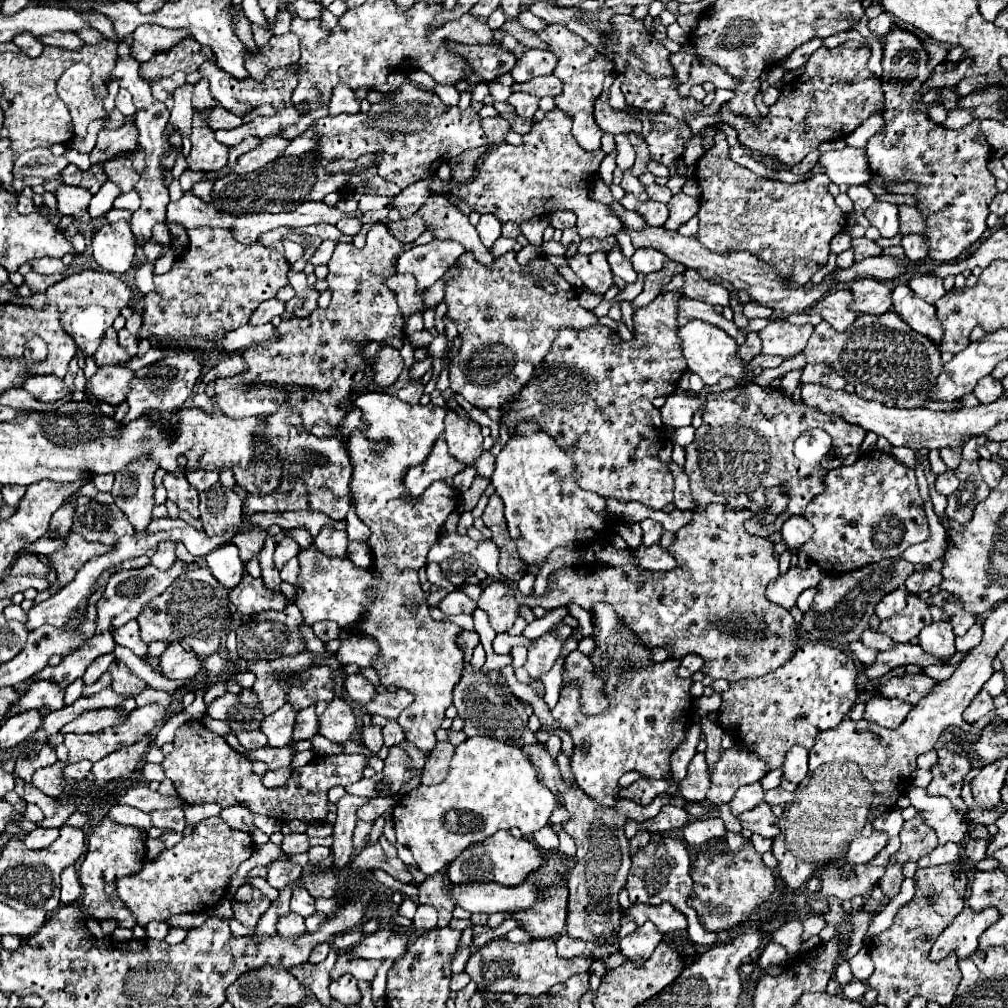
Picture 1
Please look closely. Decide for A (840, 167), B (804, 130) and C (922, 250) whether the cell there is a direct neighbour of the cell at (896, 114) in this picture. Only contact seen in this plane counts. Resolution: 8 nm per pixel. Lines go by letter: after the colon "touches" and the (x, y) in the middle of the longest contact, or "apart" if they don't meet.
A: touches (867, 161)
B: touches (884, 95)
C: touches (929, 244)

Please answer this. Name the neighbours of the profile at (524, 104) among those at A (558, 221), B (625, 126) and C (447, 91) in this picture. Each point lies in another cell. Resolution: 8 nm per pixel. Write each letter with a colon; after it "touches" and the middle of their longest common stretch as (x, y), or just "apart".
A: apart
B: apart
C: apart

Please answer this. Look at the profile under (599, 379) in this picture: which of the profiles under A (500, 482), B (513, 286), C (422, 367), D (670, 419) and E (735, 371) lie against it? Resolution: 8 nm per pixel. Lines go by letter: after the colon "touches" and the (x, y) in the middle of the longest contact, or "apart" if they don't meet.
A: touches (564, 449)
B: touches (552, 344)
C: apart
D: touches (661, 418)
E: touches (681, 349)

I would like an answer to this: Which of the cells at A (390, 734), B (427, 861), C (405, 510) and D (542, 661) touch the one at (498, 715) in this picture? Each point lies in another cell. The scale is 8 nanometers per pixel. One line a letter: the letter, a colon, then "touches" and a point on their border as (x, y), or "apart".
A: apart
B: touches (498, 739)
C: touches (463, 665)
D: apart

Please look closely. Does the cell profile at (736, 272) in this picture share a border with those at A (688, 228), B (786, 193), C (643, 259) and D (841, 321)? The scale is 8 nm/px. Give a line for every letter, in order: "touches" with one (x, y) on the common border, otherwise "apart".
A: touches (684, 236)
B: touches (742, 250)
C: touches (654, 248)
D: touches (821, 297)

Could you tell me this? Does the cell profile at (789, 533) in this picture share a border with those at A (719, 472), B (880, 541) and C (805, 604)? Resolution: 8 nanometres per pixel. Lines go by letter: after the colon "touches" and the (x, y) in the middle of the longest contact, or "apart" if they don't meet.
A: touches (789, 518)
B: touches (804, 542)
C: apart

